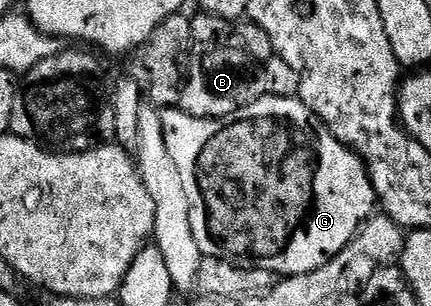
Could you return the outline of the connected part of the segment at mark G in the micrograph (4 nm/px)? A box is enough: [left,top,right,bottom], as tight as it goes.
[162,94,378,277]

